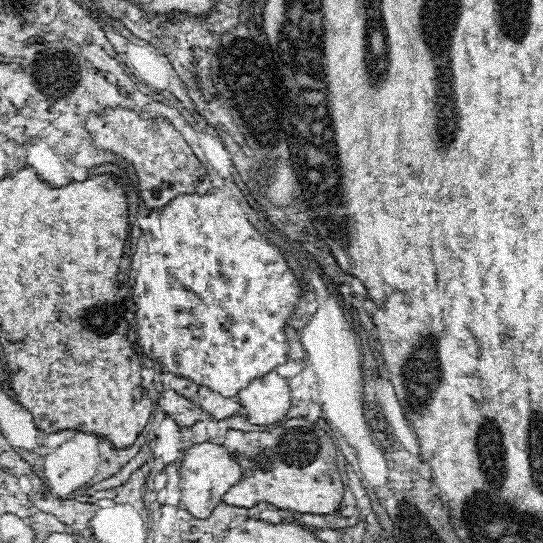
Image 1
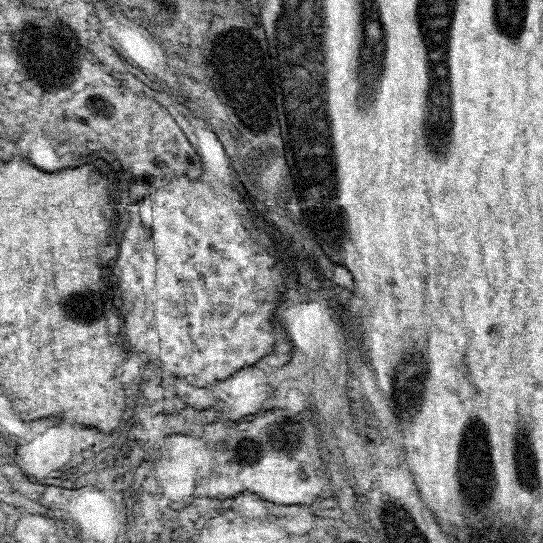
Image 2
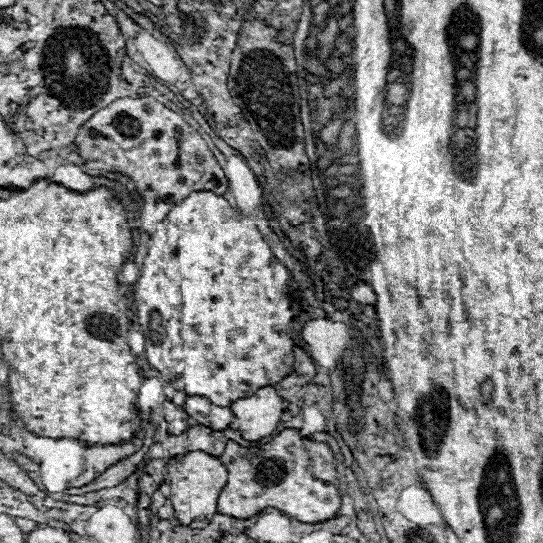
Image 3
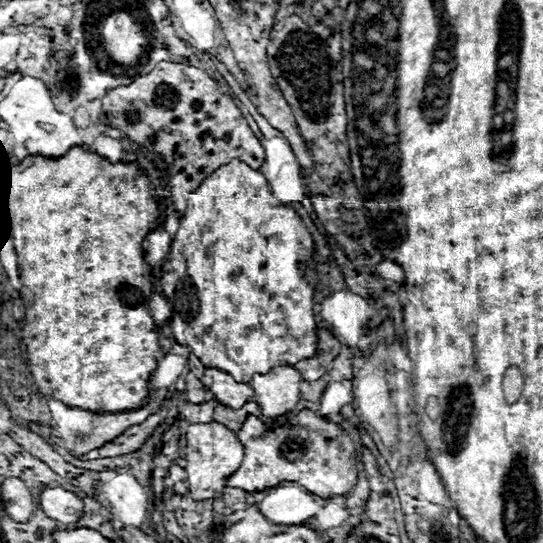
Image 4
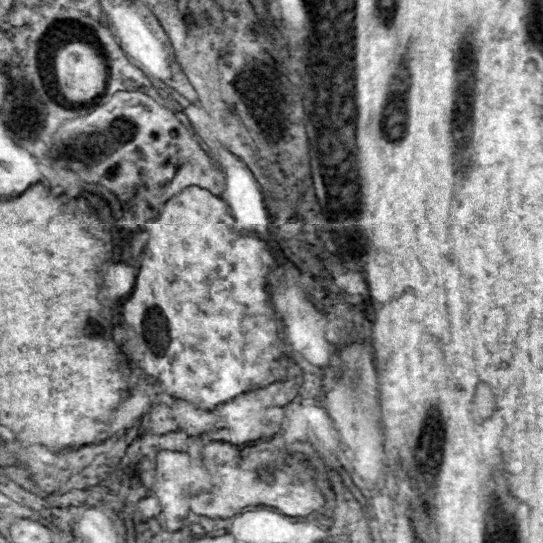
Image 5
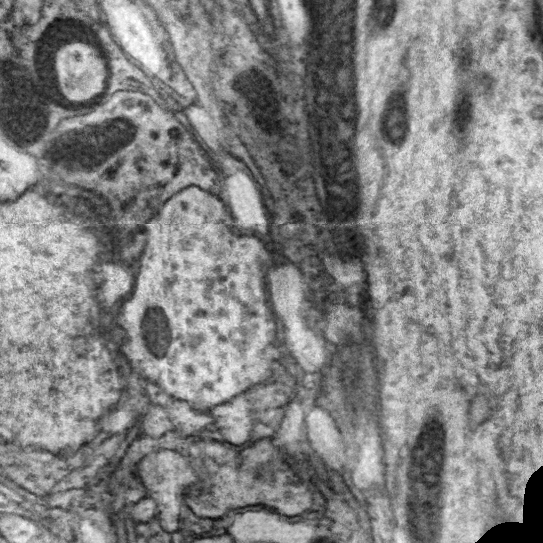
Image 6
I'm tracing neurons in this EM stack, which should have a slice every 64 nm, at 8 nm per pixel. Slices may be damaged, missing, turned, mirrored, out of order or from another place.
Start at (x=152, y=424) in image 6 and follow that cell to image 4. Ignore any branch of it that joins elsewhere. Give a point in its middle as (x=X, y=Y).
(x=195, y=393)

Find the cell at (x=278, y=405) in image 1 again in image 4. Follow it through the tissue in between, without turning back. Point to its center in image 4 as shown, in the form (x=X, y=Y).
(x=277, y=393)

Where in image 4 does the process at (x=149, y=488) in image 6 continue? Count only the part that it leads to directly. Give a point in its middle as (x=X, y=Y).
(x=212, y=453)

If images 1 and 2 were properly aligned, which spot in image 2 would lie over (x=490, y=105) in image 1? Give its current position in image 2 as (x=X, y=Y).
(x=484, y=101)

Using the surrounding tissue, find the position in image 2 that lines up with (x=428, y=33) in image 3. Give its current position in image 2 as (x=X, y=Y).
(x=400, y=13)

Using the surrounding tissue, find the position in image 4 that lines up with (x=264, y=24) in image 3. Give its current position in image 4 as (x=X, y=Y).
(x=310, y=0)

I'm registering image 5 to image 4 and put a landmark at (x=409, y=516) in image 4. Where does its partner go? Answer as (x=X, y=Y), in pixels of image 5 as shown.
(x=389, y=534)

